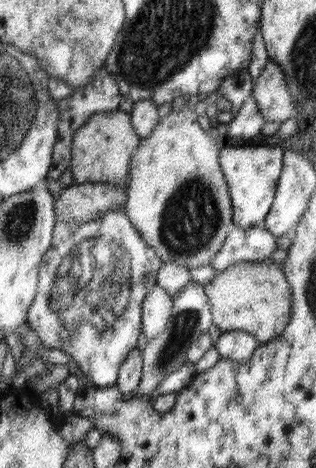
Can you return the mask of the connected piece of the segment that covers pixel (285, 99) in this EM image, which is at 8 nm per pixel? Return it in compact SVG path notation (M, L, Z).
M270 60L255 81L253 96L266 121L283 122L299 112L288 89L287 75L275 61Z

